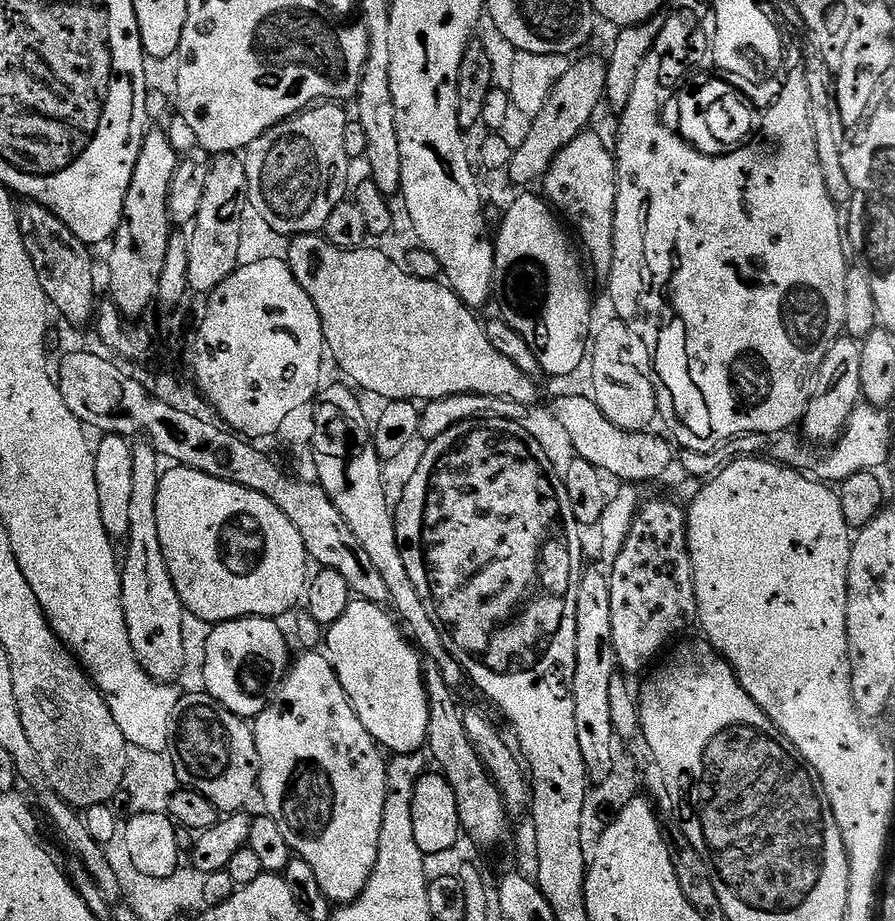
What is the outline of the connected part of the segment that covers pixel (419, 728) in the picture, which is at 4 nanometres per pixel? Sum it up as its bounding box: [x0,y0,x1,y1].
[326,599,426,752]

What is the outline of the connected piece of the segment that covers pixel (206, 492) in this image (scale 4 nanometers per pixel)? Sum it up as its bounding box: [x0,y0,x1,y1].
[157,468,310,626]

